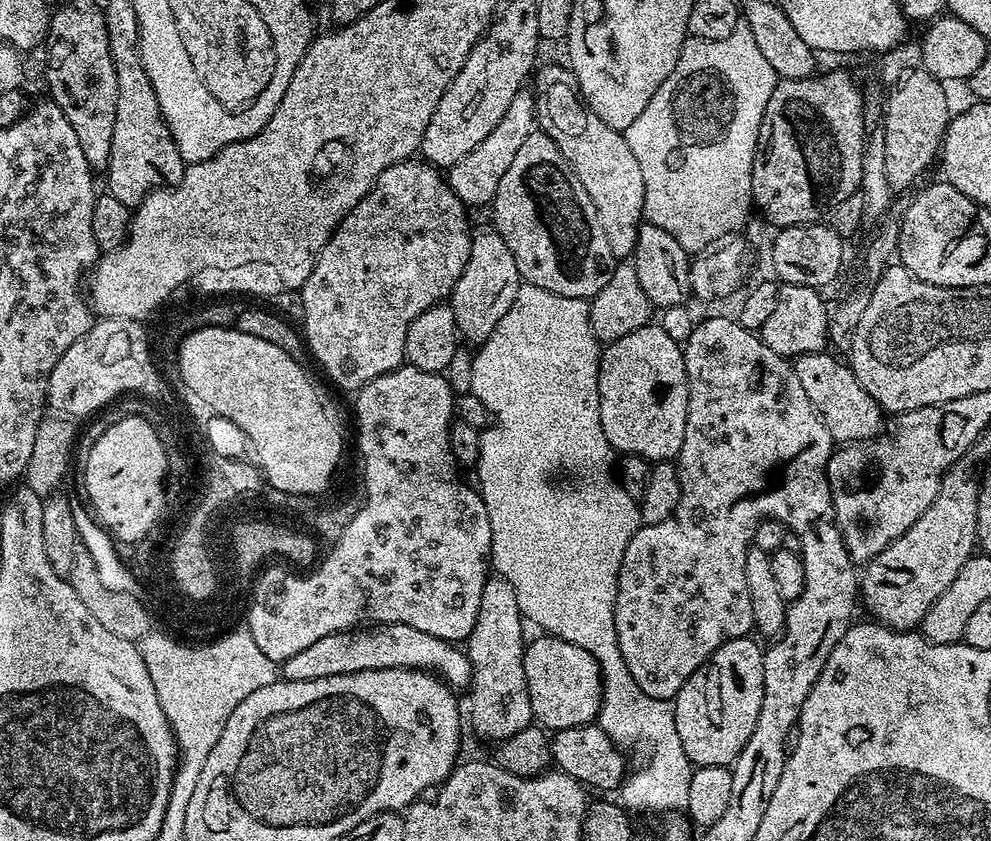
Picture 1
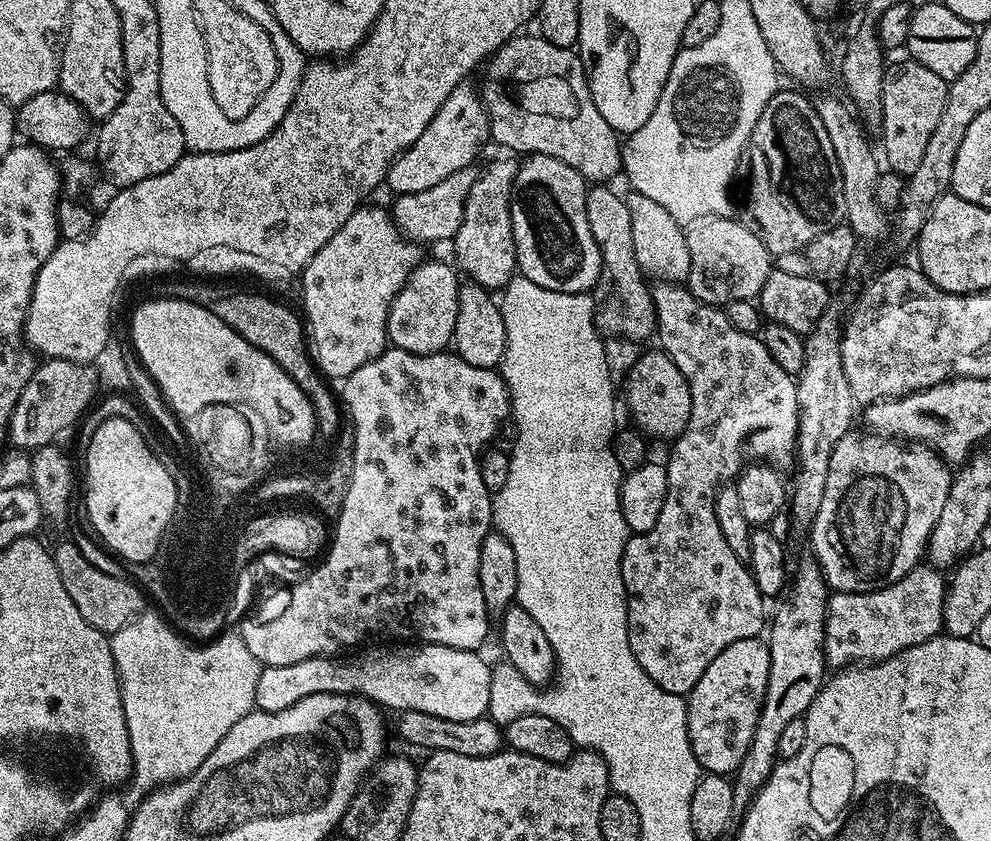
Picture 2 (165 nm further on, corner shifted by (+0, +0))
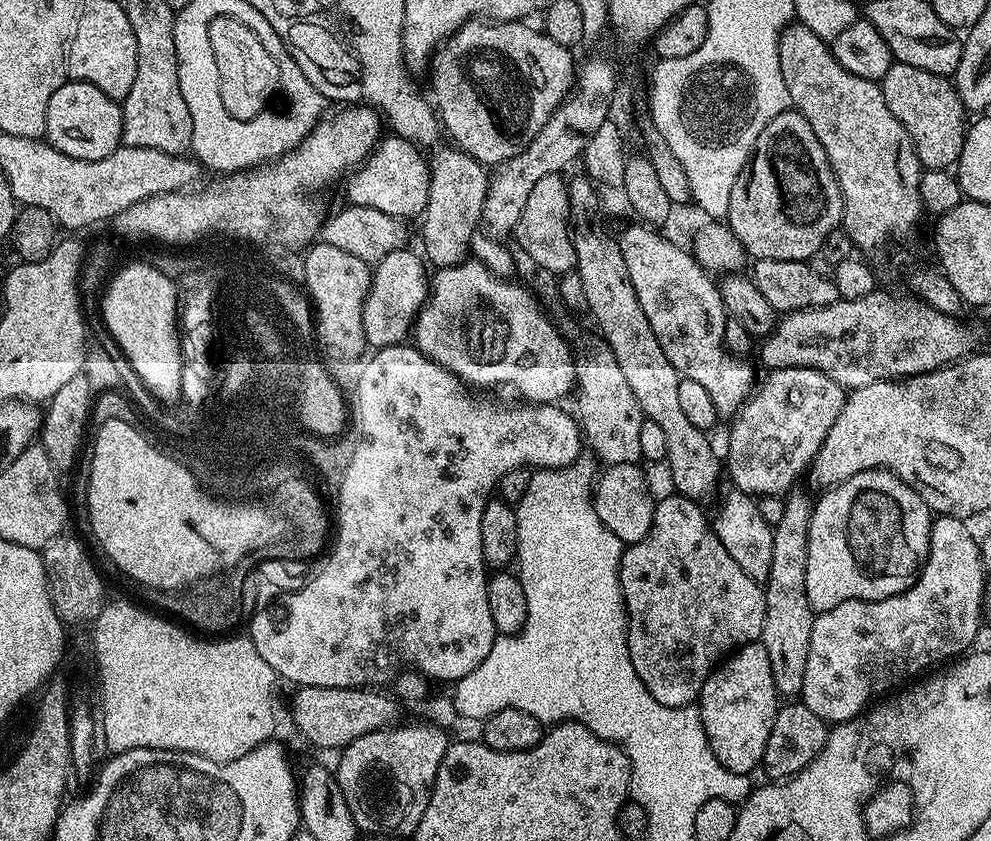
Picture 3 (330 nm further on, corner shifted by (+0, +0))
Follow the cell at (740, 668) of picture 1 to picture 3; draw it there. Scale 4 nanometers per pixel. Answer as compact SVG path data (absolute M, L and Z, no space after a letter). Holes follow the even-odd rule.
M761 642L744 644L741 648L735 649L700 686L698 707L702 726L706 730L710 750L714 750L714 758L718 758L718 762L722 762L722 766L726 766L726 770L752 774L755 768L757 770L761 767L763 750L766 749L766 742L770 736L771 727L774 726L778 709L776 700L778 700L778 693L770 670L769 655Z

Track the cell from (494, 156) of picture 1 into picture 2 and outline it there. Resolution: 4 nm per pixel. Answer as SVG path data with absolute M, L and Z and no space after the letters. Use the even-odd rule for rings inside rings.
M475 167L457 170L450 178L442 178L442 182L430 186L427 190L415 194L398 194L391 205L390 215L402 236L413 243L436 244L439 240L451 241L458 234L458 226L462 226L462 214L466 206L466 198L470 188L474 186L478 172Z

